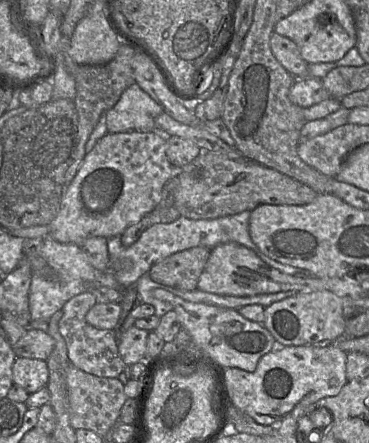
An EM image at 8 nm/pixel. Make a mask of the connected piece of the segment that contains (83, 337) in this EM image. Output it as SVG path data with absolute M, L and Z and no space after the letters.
M82 292L70 298L62 307L59 332L65 340L69 362L76 368L104 378L118 378L125 368L117 347L114 329L97 329L85 319L86 313L96 304L91 292Z

